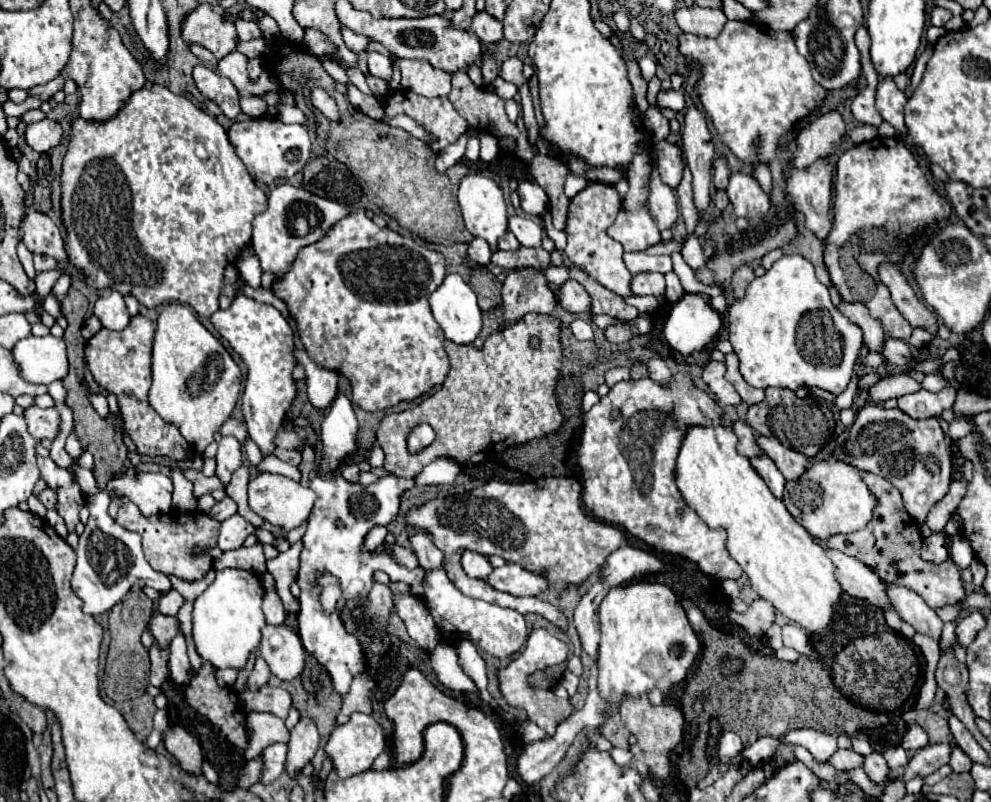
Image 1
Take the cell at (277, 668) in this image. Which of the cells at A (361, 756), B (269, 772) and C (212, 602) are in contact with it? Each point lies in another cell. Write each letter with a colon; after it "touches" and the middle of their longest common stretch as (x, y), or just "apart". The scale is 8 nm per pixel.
A: apart
B: apart
C: touches (260, 637)

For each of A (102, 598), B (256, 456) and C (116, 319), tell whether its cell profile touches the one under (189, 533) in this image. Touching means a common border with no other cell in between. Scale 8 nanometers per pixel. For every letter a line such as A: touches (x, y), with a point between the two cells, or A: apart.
A: touches (139, 539)
B: apart
C: apart

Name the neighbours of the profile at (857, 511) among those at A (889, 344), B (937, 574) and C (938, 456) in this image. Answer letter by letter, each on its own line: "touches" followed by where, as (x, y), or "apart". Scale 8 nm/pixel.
A: apart
B: touches (871, 512)
C: touches (846, 464)

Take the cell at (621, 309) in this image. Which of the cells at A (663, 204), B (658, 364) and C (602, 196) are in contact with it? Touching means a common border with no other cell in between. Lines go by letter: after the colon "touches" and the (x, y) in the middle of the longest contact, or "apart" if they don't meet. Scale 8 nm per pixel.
A: apart
B: apart
C: touches (595, 279)

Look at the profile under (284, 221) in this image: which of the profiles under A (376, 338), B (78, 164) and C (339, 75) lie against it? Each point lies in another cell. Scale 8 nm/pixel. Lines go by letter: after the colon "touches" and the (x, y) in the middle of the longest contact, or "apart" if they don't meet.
A: touches (310, 243)
B: touches (254, 219)
C: apart

